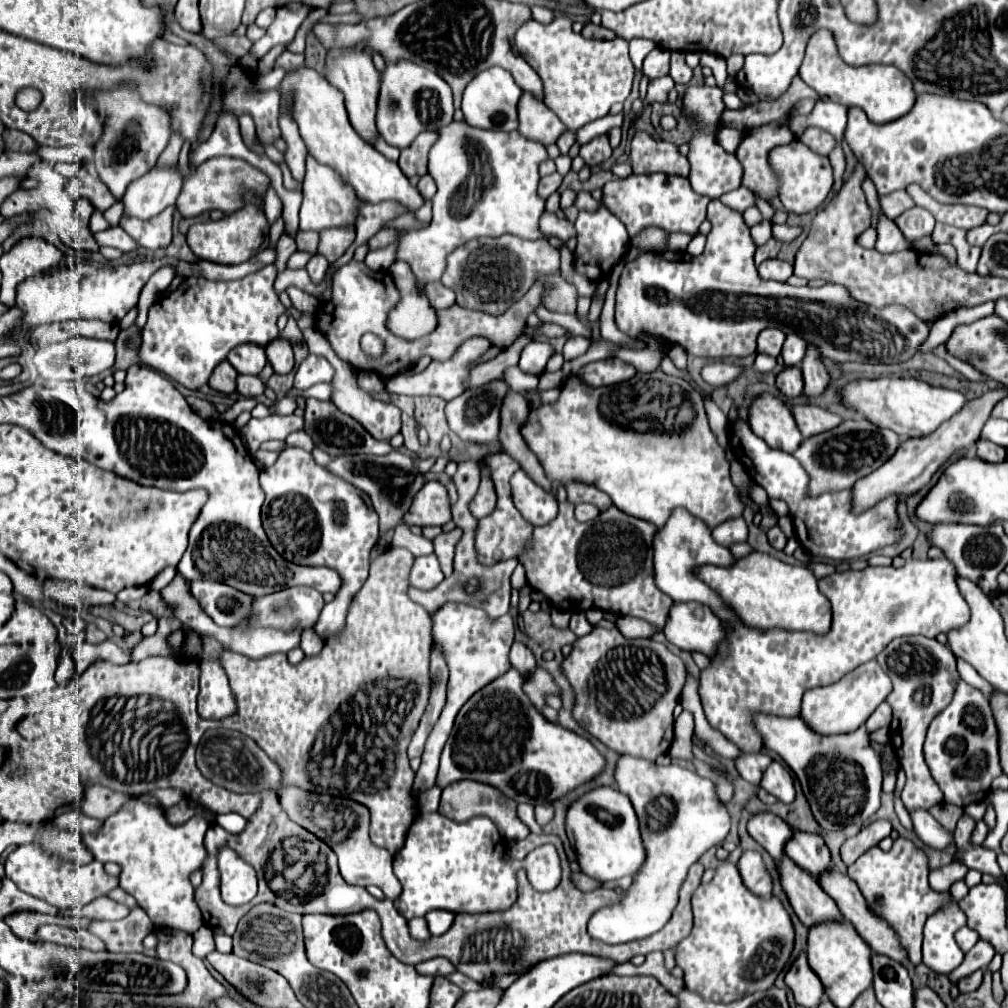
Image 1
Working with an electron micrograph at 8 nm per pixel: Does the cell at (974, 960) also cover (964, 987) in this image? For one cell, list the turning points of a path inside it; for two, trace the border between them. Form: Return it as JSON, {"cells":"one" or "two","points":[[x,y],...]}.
{"cells":"two","points":[[957,984],[957,981],[960,981],[963,977],[967,977],[967,975],[978,970],[984,970]]}

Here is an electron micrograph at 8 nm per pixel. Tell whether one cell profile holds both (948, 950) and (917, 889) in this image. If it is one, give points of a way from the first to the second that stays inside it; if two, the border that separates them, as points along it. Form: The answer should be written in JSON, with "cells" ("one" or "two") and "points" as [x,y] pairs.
{"cells":"two","points":[[922,962],[922,942],[927,919],[939,911],[939,909],[944,909],[954,902]]}

